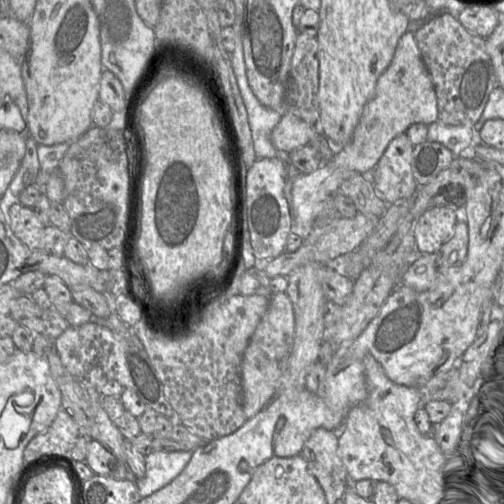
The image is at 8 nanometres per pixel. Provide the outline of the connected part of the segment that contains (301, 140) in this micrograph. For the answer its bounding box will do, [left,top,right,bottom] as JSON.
[271,113,320,152]

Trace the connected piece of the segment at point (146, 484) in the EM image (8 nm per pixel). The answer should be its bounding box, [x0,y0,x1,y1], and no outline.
[135,451,193,497]

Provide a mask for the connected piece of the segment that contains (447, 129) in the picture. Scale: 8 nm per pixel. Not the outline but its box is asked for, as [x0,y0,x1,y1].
[427,120,475,157]

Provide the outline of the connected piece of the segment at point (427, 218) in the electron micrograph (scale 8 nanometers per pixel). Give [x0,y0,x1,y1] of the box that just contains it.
[415,206,460,253]

